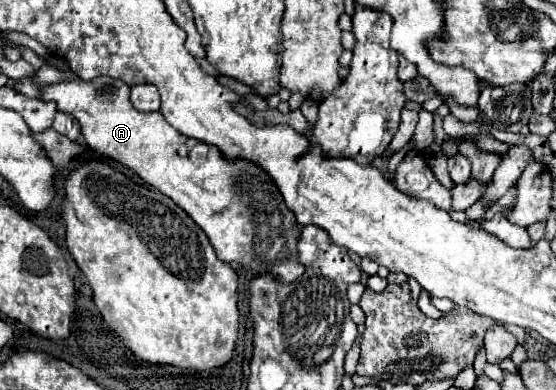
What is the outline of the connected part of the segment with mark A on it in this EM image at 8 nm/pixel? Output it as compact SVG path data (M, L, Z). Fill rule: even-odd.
M109 76L95 78L93 82L73 78L55 84L45 84L41 86L39 98L45 102L55 100L59 112L71 114L79 122L81 136L93 152L123 164L125 168L135 172L145 184L169 196L179 208L183 208L193 218L193 222L207 234L219 260L227 260L233 266L239 264L243 268L251 268L257 274L271 274L281 282L295 282L299 276L303 276L305 266L299 262L297 254L297 242L301 232L297 228L295 216L291 210L287 210L281 194L273 186L273 180L261 168L241 160L227 162L215 146L185 138L181 132L173 130L173 126L169 126L161 112L145 114L135 110L129 102L129 86Z

